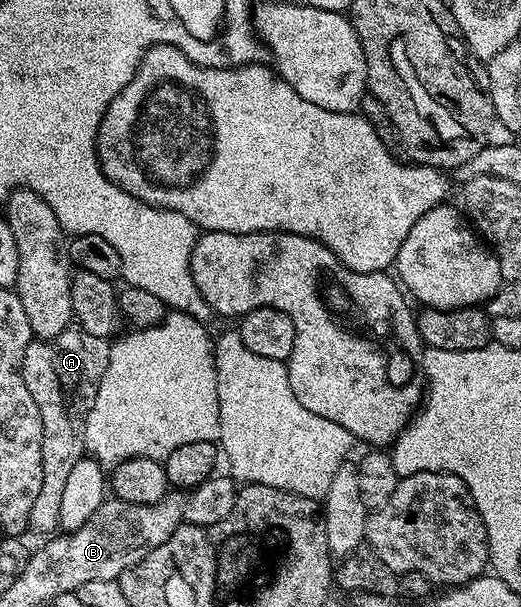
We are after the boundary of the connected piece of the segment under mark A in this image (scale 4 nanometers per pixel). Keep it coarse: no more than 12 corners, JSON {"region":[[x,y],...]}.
{"region":[[79,328],[33,340],[24,383],[42,416],[28,524],[59,527],[66,476],[109,343]]}

